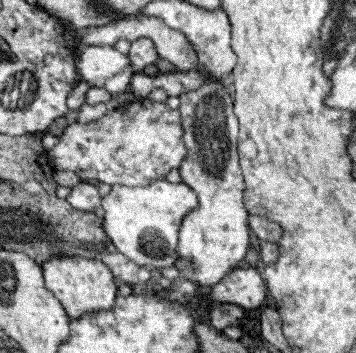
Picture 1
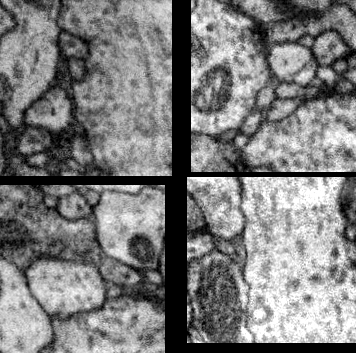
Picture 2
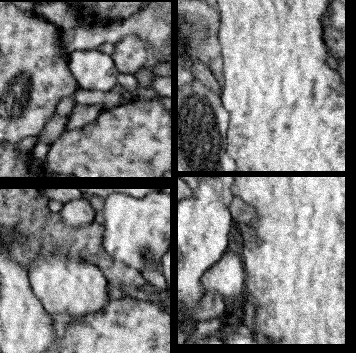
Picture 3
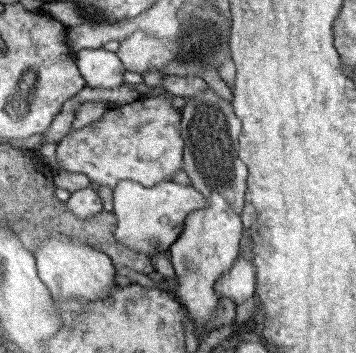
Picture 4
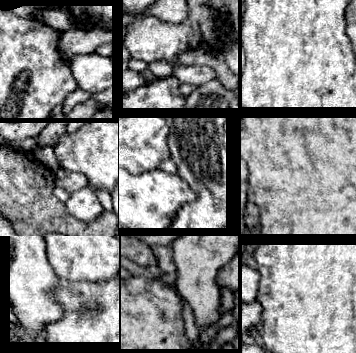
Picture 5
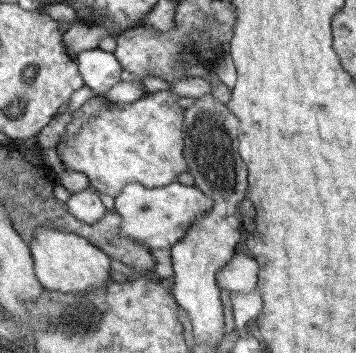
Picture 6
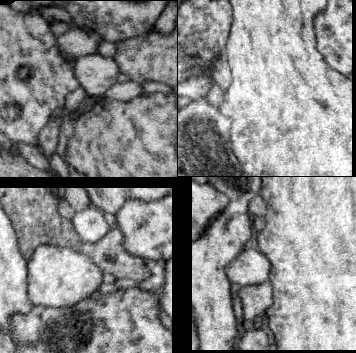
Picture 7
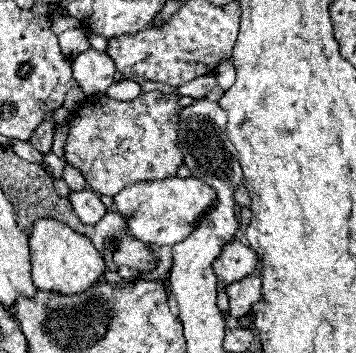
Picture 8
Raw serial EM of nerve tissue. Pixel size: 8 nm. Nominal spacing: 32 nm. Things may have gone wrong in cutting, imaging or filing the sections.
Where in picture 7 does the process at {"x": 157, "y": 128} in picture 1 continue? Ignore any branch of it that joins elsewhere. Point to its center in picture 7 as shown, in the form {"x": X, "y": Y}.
{"x": 134, "y": 140}

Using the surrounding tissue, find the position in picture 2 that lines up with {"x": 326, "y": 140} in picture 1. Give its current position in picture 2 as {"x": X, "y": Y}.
{"x": 350, "y": 302}

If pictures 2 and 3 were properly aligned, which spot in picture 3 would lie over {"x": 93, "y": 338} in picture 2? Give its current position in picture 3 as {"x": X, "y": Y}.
{"x": 98, "y": 342}

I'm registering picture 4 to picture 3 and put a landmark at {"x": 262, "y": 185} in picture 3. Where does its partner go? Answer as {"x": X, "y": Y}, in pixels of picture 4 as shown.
{"x": 274, "y": 194}

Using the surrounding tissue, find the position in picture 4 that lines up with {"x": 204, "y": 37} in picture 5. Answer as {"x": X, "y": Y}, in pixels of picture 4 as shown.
{"x": 194, "y": 48}

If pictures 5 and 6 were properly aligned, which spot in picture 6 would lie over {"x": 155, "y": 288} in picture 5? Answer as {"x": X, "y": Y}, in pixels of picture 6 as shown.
{"x": 153, "y": 294}

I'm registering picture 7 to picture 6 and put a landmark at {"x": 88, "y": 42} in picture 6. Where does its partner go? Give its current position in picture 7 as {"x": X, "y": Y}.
{"x": 87, "y": 47}

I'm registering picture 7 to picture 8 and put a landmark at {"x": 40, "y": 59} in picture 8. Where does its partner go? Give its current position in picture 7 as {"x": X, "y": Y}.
{"x": 38, "y": 61}

